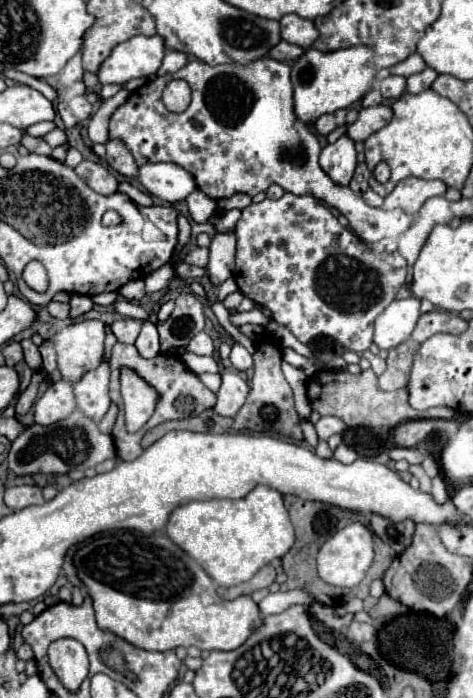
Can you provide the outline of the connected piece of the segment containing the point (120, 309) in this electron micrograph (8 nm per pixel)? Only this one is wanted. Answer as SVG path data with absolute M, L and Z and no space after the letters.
M118 300L116 304L114 304L114 308L116 308L116 312L118 314L122 314L122 316L128 316L128 318L140 318L140 320L146 320L148 318L148 312L142 308L142 306L136 306L134 302L130 302L130 300Z

